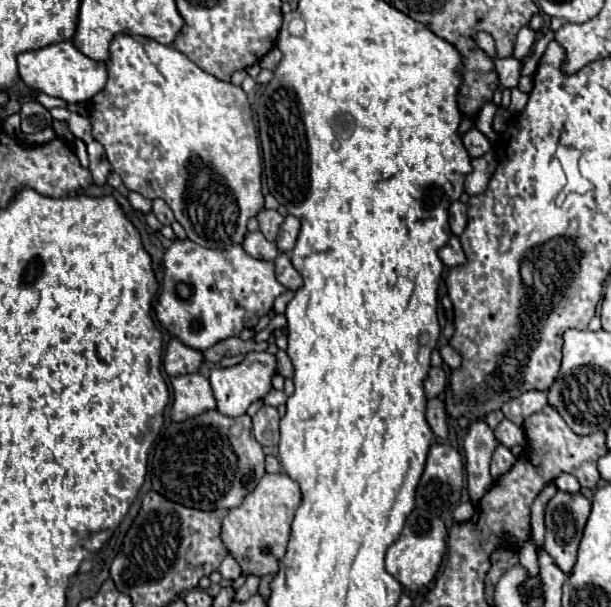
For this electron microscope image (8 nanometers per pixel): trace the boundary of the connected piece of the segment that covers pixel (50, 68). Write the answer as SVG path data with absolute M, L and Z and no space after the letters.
M72 41L54 43L36 51L24 51L18 55L18 73L26 87L42 91L50 97L60 97L66 103L82 103L92 99L106 83L106 65L88 59L80 53Z

